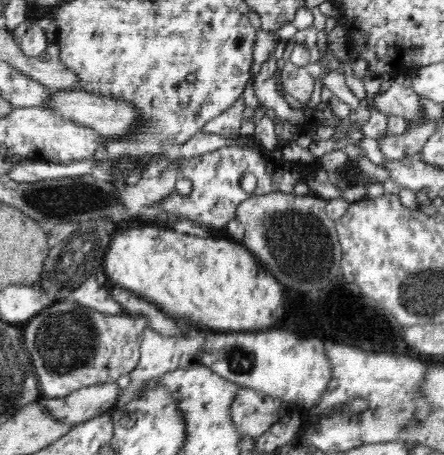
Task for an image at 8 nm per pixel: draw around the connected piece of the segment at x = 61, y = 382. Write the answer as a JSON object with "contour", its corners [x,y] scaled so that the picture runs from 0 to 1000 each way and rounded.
{"contour":[[[162,659],[122,662],[122,666],[86,688],[72,705],[45,714],[54,723],[54,763],[68,771],[92,877],[113,881],[149,873],[155,864],[203,846],[257,842],[275,824],[291,822],[315,793],[315,749],[331,716],[331,701],[295,690],[236,690],[212,679],[194,679]]]}

